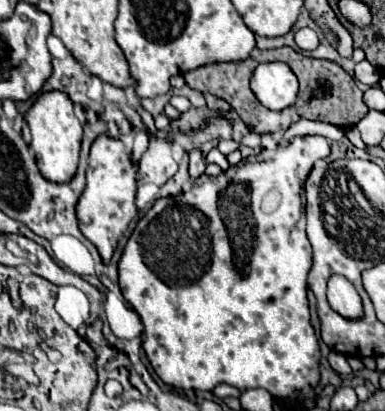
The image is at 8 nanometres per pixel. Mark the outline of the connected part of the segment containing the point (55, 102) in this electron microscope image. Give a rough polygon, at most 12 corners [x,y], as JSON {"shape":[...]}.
{"shape":[[63,92],[27,112],[41,176],[71,182],[83,128]]}

